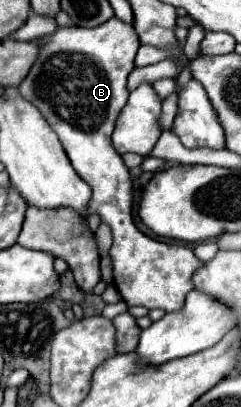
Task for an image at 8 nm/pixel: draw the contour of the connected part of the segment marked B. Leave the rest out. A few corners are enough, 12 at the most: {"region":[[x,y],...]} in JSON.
{"region":[[118,17],[38,37],[18,85],[92,187],[128,305],[180,311],[204,267],[132,221],[112,149],[140,47]]}

